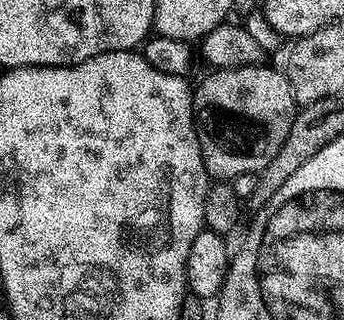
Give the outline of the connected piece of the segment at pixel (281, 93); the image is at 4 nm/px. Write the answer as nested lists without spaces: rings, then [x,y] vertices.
[[[270,64],[250,65],[249,67],[237,67],[236,69],[217,69],[208,72],[208,77],[193,89],[193,100],[195,102],[195,124],[199,131],[199,142],[201,143],[201,155],[203,162],[207,168],[208,174],[215,179],[230,179],[237,175],[245,175],[246,173],[259,173],[269,163],[269,159],[273,159],[273,155],[277,155],[277,151],[281,151],[281,143],[285,143],[285,139],[289,139],[289,129],[293,127],[295,115],[297,112],[297,102],[295,100],[295,92],[291,86],[291,81],[287,78],[286,72],[282,68],[270,69]]]

